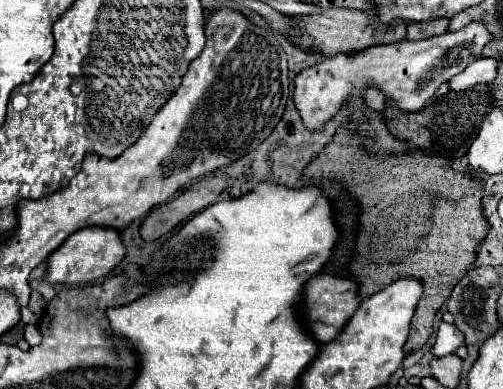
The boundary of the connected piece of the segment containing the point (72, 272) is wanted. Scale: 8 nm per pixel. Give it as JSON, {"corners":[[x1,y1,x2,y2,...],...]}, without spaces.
{"corners":[[86,227,74,235,70,235,50,257,48,257,48,269,44,279,48,283,90,283,98,277,104,277,110,273,124,257,124,245,120,241,118,231,114,229,98,229,98,227]]}

